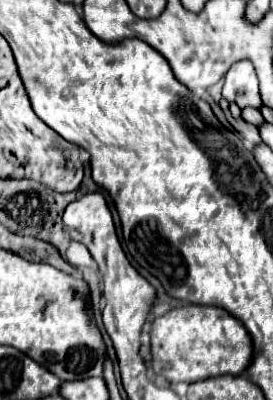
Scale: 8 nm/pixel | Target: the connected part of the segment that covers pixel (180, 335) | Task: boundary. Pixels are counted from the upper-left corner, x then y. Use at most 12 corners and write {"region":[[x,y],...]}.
{"region":[[182,305],[150,329],[170,383],[240,375],[252,341],[220,307]]}

